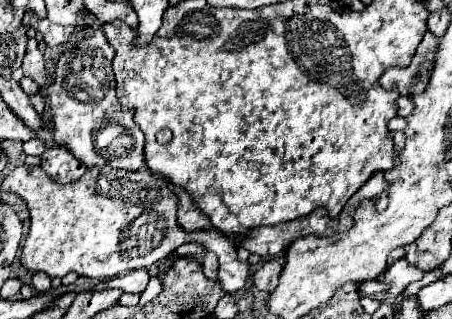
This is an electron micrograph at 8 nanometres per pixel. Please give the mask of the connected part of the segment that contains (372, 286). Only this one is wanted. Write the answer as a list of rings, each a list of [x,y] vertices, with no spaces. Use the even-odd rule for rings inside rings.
[[[367,280],[359,283],[358,292],[362,295],[372,295],[375,293],[385,293],[389,290],[389,286],[385,286],[381,281]]]

